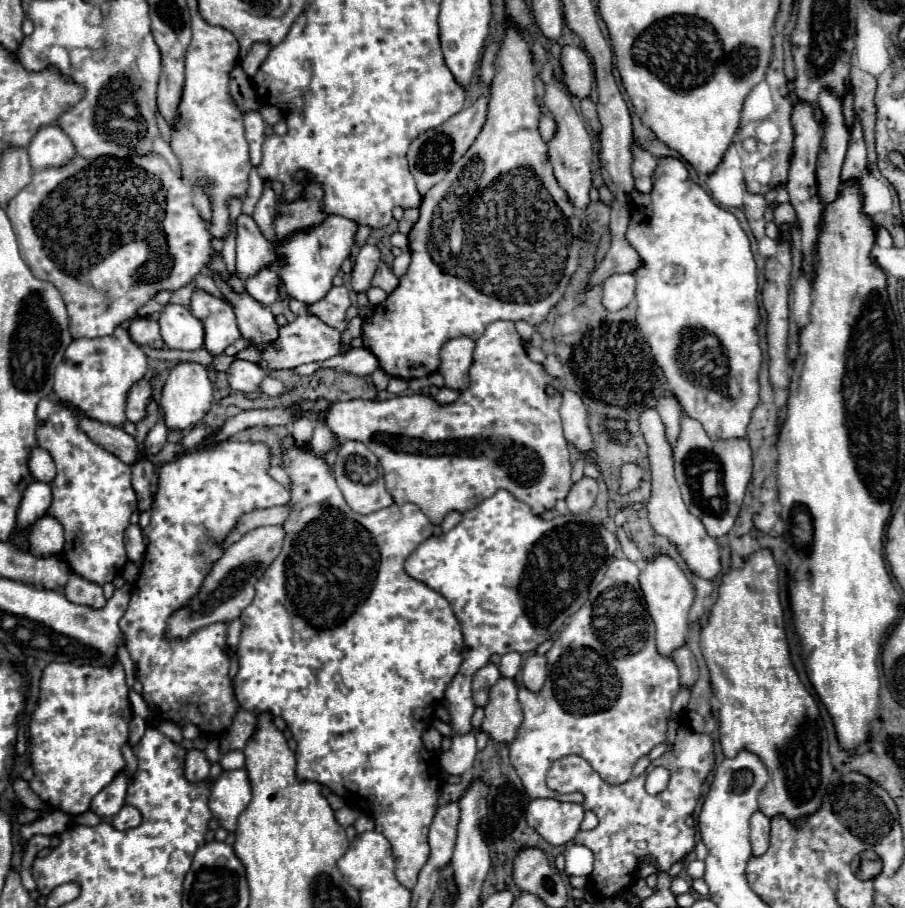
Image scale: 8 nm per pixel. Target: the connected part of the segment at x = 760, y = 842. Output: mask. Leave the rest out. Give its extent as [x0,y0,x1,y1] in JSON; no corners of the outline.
[750,811,770,855]

